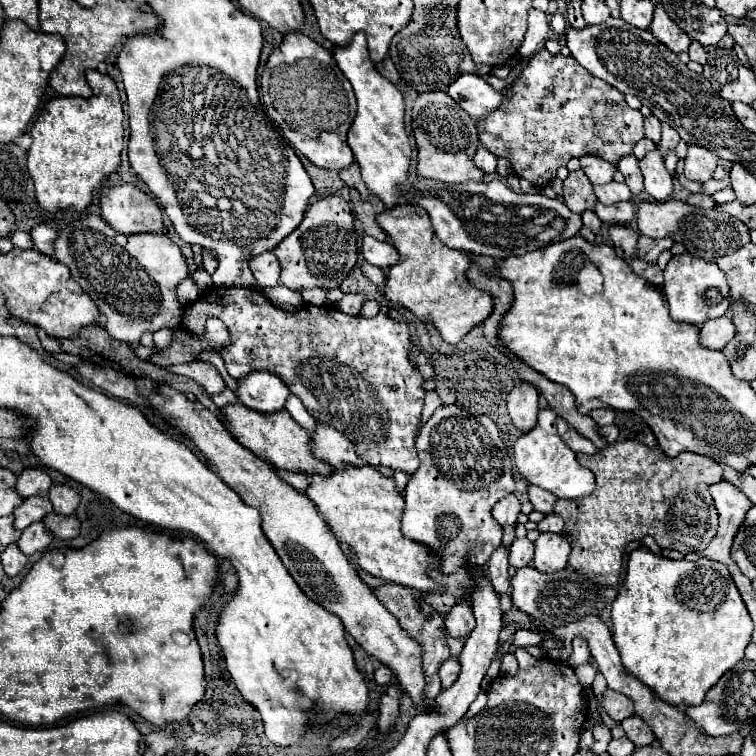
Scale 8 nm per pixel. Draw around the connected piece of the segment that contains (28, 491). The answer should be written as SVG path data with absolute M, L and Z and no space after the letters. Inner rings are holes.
M26 468L18 476L16 490L18 490L18 494L22 498L28 498L28 496L46 496L50 486L52 486L52 480L50 480L50 476L44 470L40 470L40 468Z

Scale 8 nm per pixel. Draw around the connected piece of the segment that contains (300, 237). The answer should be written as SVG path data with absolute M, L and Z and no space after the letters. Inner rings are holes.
M326 196L314 202L306 212L304 222L276 246L274 254L282 266L280 284L290 290L302 292L316 286L326 290L338 288L358 262L354 216L348 202L342 196Z

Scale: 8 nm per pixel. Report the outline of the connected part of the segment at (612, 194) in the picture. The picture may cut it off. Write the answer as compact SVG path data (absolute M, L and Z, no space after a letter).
M608 182L602 186L594 186L594 192L598 196L598 200L602 204L616 204L622 200L630 200L630 190L626 184L618 184L618 182Z

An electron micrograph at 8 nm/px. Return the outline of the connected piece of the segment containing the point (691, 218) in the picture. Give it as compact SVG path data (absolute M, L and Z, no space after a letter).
M644 200L638 204L636 220L638 220L640 234L646 234L650 238L670 236L674 238L674 242L684 244L686 252L700 256L704 260L716 260L718 256L724 256L750 242L750 228L744 226L744 222L740 222L738 218L732 218L726 212L690 206L680 200L666 200L666 202Z

